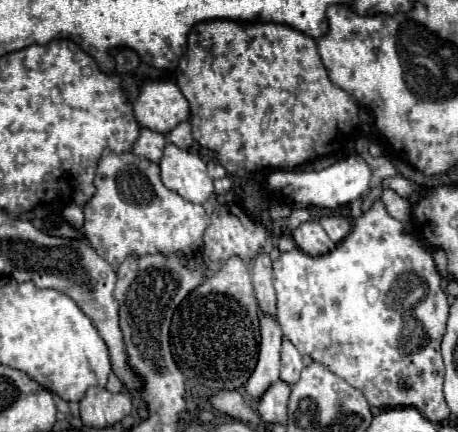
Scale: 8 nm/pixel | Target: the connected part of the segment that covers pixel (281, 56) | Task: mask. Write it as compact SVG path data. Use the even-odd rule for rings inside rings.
M210 21L210 23L194 25L194 29L188 33L188 49L186 49L186 53L180 59L178 69L176 69L176 83L178 83L184 97L190 103L194 139L202 147L208 147L210 151L216 151L218 161L230 173L234 173L236 169L260 171L260 169L266 169L266 167L290 171L290 169L298 167L300 163L308 161L308 159L314 159L318 155L326 155L336 137L350 135L360 123L360 119L358 119L358 101L350 93L346 93L344 89L336 87L330 81L330 77L326 73L326 67L324 67L324 63L322 63L322 59L318 55L316 41L312 37L304 35L302 31L296 31L296 29L288 27L288 25L278 25L278 23L252 23L252 25L246 25L246 23L232 23L232 21Z

